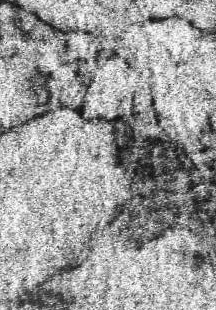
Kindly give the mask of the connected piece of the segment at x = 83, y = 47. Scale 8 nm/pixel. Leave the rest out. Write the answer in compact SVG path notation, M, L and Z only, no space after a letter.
M85 31L71 33L71 35L67 35L65 43L67 43L67 53L73 59L83 59L83 61L97 59L97 45L89 33L85 33Z

